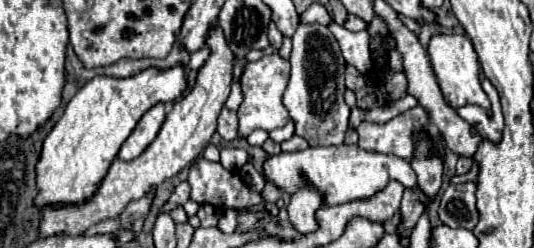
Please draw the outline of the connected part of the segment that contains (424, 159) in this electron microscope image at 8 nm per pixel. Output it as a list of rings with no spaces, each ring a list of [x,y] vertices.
[[[424,137],[424,141],[416,145],[416,157],[412,157],[410,165],[418,175],[418,187],[432,199],[442,185],[442,157],[438,153],[436,157],[428,157],[428,149],[436,149],[436,143]]]

